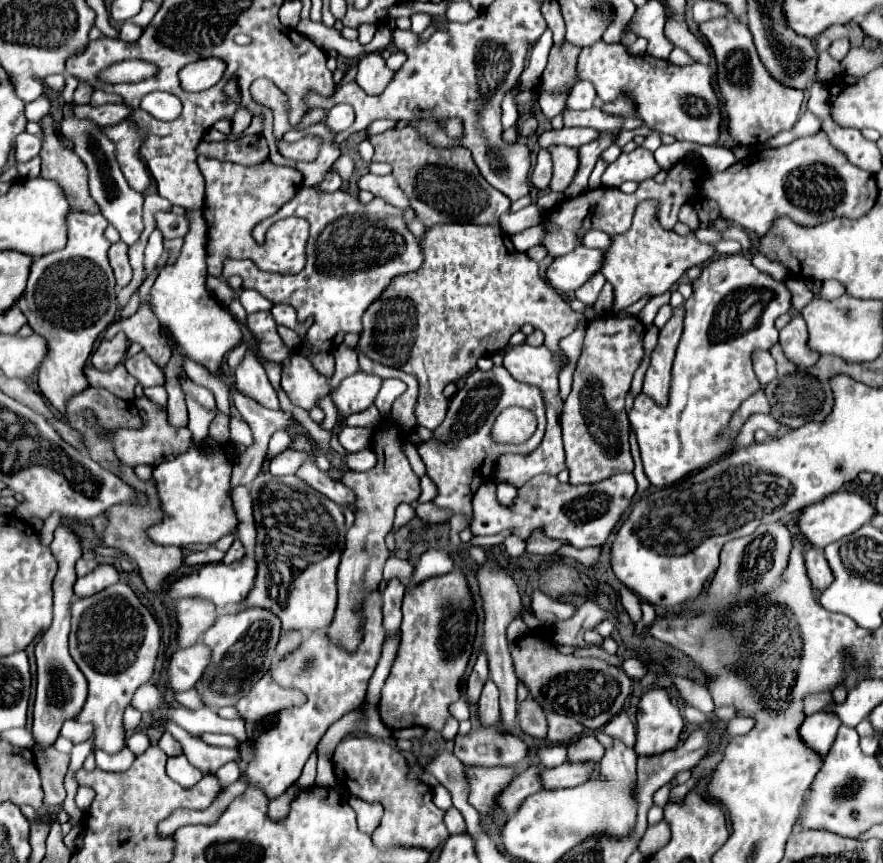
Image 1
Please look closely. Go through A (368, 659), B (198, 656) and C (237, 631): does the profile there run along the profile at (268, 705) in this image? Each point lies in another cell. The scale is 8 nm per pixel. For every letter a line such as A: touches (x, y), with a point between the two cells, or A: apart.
A: touches (288, 687)
B: apart
C: touches (250, 689)

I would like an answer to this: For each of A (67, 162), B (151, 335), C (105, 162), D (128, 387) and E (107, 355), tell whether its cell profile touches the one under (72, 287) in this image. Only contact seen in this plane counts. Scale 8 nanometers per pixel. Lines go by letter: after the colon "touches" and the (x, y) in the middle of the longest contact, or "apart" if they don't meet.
A: touches (85, 211)
B: touches (108, 327)
C: touches (104, 217)
D: touches (86, 377)
E: touches (94, 349)

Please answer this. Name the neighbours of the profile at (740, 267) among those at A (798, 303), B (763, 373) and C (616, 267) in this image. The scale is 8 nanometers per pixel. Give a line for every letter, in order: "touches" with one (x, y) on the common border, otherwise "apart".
A: touches (791, 295)
B: touches (753, 368)
C: touches (709, 260)

